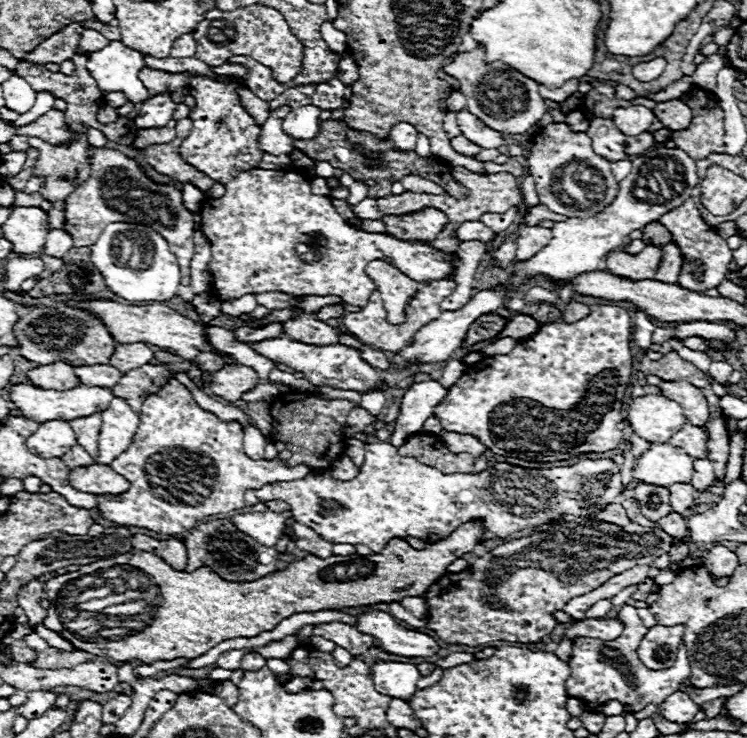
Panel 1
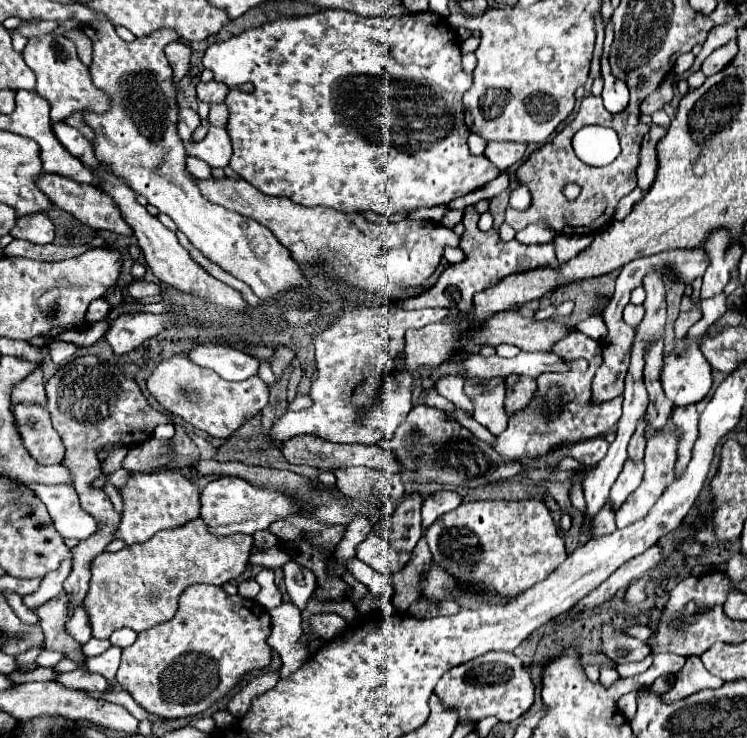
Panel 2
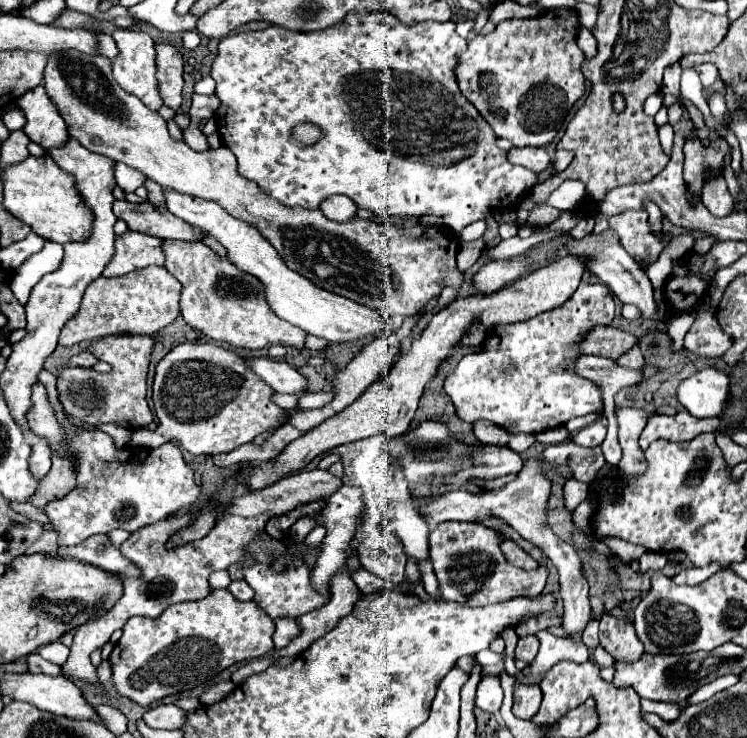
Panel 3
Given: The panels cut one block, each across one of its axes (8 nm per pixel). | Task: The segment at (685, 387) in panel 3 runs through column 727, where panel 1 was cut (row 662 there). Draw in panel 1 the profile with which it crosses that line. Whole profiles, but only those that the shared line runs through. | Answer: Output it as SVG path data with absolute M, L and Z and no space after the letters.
M376 660L372 664L374 688L392 698L408 700L416 692L418 678L420 678L420 672L416 664L386 662L386 660Z

